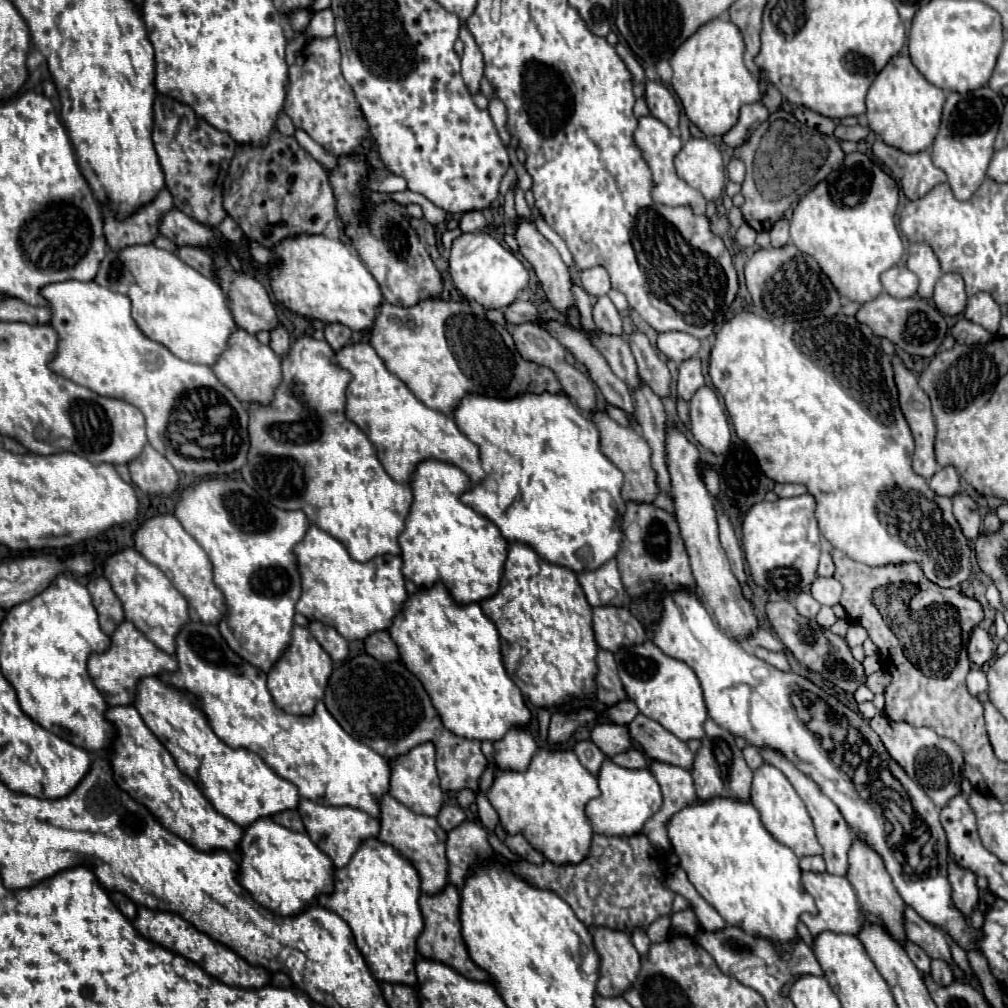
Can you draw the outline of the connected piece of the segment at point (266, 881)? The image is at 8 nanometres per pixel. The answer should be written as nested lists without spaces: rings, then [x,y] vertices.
[[[256,819],[254,823],[250,823],[250,827],[244,829],[244,837],[238,843],[238,851],[240,851],[238,853],[240,855],[240,861],[238,861],[240,885],[254,897],[254,901],[264,905],[272,913],[278,913],[284,917],[300,913],[302,909],[310,907],[312,901],[316,901],[316,895],[332,891],[332,869],[334,869],[332,861],[310,841],[306,833],[290,831],[274,823],[272,819]]]

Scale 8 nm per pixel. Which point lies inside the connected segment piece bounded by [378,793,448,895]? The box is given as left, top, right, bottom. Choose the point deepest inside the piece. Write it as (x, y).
(419, 838)

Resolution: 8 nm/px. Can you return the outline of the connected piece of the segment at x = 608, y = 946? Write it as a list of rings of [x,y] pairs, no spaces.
[[[594,927],[590,933],[600,957],[598,993],[604,997],[618,997],[634,983],[640,969],[640,955],[624,931]]]

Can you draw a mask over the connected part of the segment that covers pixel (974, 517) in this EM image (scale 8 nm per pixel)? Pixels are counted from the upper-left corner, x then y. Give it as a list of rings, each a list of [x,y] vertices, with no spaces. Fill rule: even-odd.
[[[958,493],[958,497],[954,497],[952,501],[954,501],[954,517],[960,523],[960,529],[962,529],[964,537],[968,541],[978,539],[982,517],[980,517],[976,501],[972,497],[968,497],[966,493]]]

